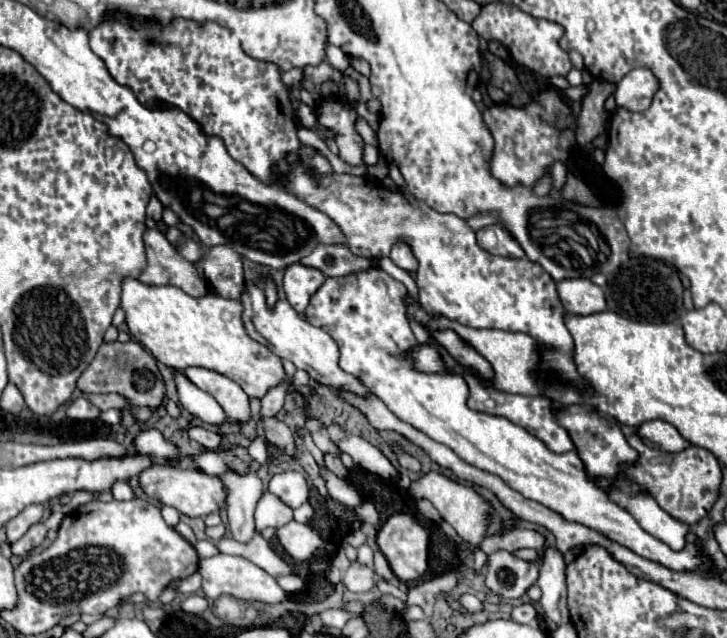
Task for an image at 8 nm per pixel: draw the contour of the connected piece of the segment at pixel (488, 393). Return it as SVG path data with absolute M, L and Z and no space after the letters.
M468 373L466 377L466 383L470 387L470 399L468 399L468 407L470 409L476 409L476 411L482 411L482 413L490 413L490 415L500 415L500 417L506 417L508 421L528 429L528 433L536 435L540 441L544 441L544 445L548 449L552 449L554 453L566 453L566 451L574 451L574 443L570 439L570 435L554 421L552 417L552 411L550 411L550 401L542 395L536 395L536 397L526 397L526 395L512 395L512 393L504 393L500 389L494 389L492 385L484 383L484 381L478 381L472 373Z

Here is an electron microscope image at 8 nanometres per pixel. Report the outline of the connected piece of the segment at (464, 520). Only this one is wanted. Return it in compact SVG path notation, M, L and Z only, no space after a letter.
M432 471L432 473L422 475L418 481L412 481L410 493L416 499L422 499L422 497L428 499L440 511L440 515L456 529L456 533L462 539L466 539L466 541L470 541L474 545L478 545L484 539L484 535L486 535L486 513L490 511L490 505L472 487L460 485L460 483Z

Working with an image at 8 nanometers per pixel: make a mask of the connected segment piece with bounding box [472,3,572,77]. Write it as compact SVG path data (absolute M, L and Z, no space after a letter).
M490 3L482 7L480 15L472 21L472 29L478 33L478 37L486 41L498 41L502 43L512 59L528 69L534 69L546 77L566 77L572 69L568 53L558 45L558 41L564 35L564 27L546 19L536 19L524 11L520 11L516 5L506 3Z

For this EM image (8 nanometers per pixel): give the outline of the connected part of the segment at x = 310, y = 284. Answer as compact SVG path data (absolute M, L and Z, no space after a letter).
M300 263L290 265L284 271L284 293L288 303L298 311L304 313L308 299L316 293L316 289L326 281L326 277L312 267L304 267Z

